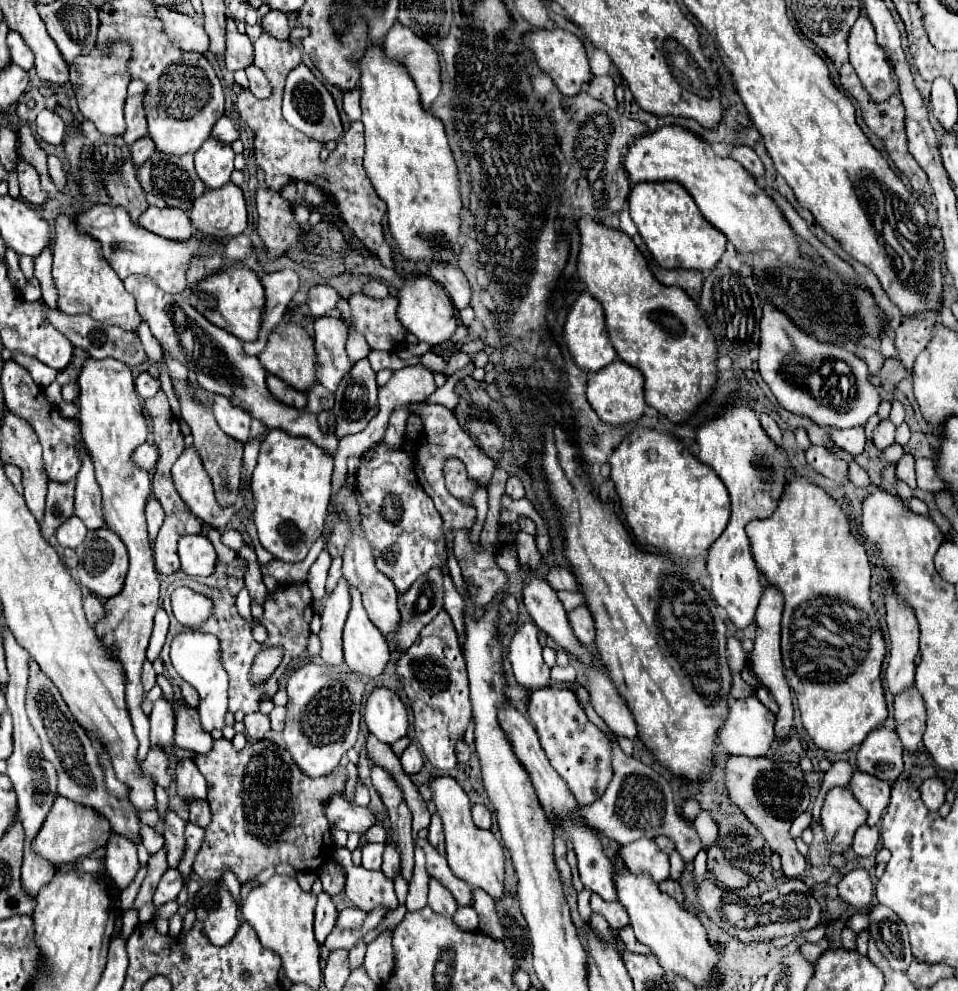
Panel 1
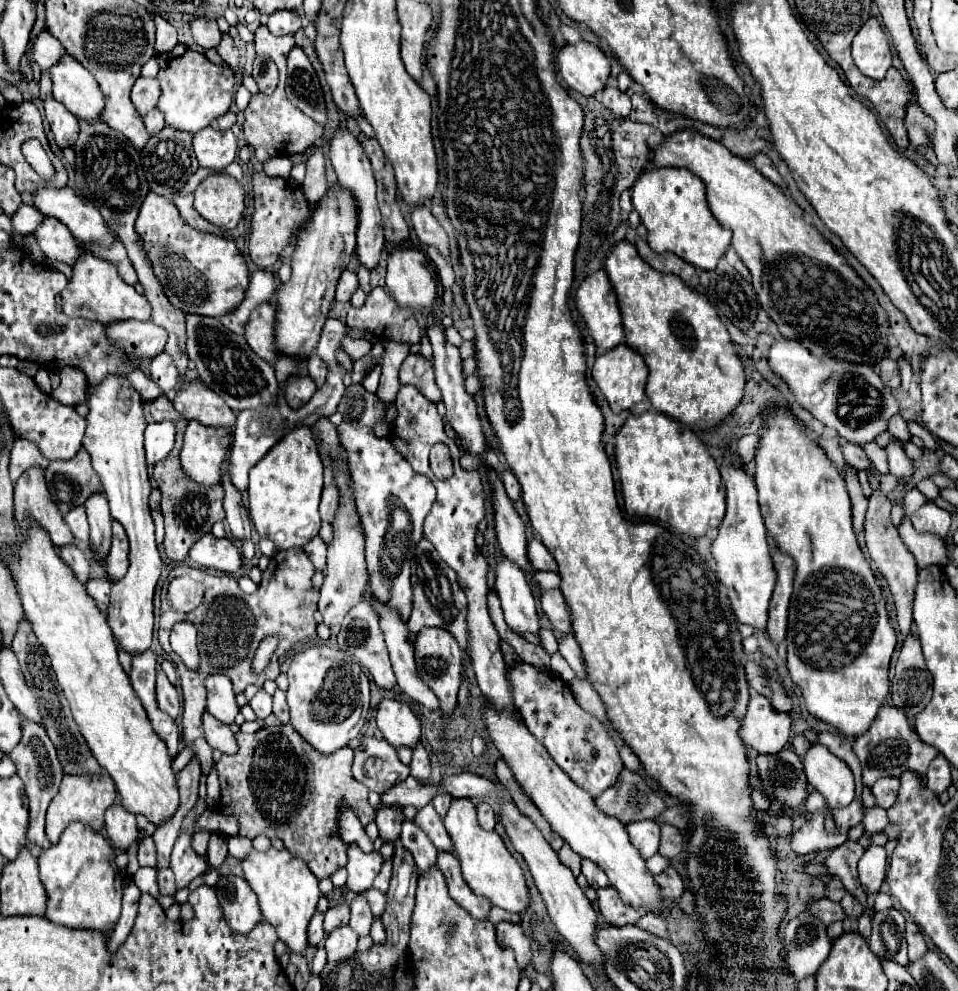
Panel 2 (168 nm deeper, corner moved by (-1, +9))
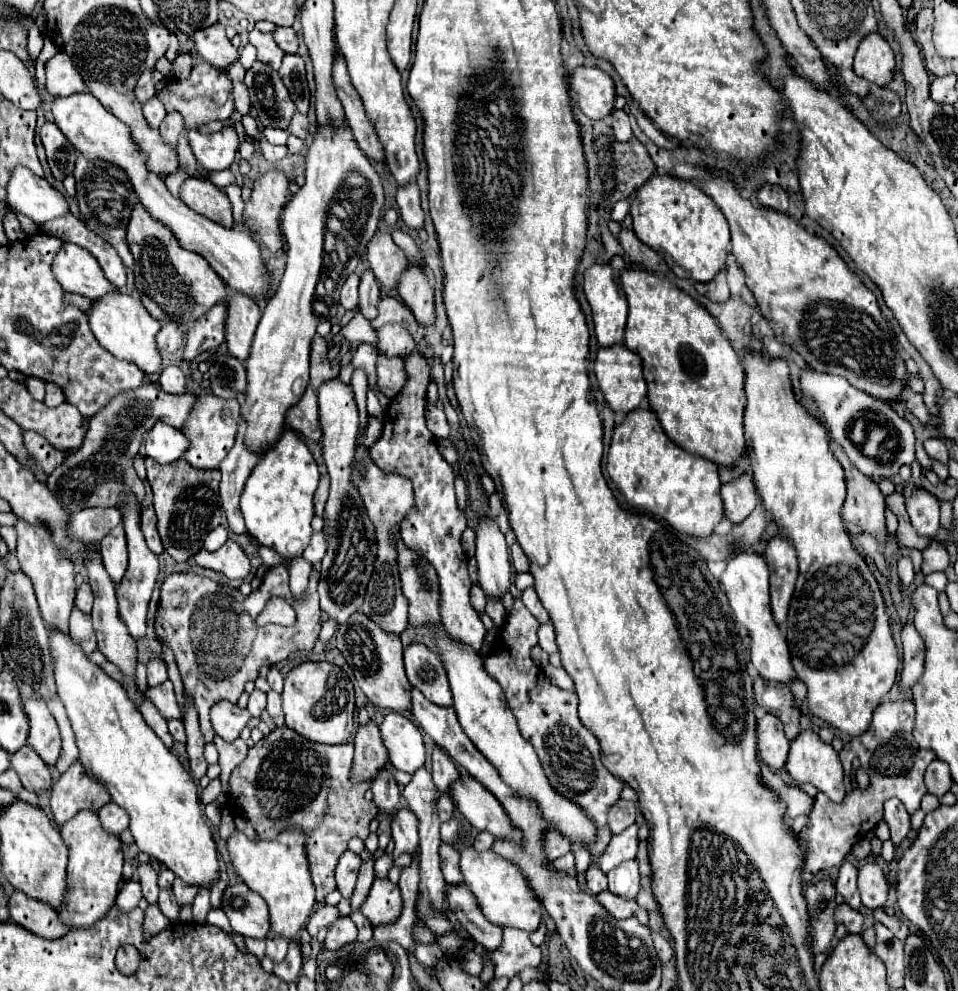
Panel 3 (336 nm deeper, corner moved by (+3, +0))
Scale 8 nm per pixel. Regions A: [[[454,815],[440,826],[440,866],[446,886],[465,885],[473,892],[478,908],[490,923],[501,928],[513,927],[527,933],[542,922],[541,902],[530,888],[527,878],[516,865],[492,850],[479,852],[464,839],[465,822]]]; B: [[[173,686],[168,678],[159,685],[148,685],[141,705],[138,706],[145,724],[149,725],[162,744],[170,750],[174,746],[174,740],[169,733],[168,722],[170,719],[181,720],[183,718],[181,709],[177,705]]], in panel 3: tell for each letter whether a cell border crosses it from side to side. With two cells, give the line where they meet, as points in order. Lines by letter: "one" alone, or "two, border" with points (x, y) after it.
A: two, border (442, 842), (450, 843), (459, 853), (459, 868), (464, 883)
B: two, border (143, 697), (156, 709), (168, 721)

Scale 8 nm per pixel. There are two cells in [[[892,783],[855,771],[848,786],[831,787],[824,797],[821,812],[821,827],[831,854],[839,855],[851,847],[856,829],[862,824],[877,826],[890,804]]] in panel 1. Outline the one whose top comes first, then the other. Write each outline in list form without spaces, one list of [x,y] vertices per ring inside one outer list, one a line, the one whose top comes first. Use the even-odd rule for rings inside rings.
[[[855,771],[852,782],[848,785],[853,796],[858,799],[862,807],[868,811],[866,824],[877,826],[881,816],[890,804],[892,783]]]
[[[848,786],[831,787],[824,797],[821,827],[831,854],[839,855],[851,847],[856,829],[866,824],[868,811]]]

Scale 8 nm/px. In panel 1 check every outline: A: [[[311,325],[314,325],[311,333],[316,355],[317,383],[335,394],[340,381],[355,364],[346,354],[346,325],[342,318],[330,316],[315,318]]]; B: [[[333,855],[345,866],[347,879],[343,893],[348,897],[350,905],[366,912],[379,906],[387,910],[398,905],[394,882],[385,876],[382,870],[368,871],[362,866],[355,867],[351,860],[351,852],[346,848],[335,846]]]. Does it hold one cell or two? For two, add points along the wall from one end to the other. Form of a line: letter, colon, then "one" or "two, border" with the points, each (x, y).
A: one
B: one

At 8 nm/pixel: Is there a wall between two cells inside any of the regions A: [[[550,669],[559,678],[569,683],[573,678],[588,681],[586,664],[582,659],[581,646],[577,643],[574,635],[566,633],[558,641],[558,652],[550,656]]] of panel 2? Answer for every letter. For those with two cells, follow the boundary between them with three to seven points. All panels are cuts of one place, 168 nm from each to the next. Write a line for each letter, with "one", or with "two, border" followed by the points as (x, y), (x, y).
A: two, border (558, 650), (567, 663), (576, 676)

